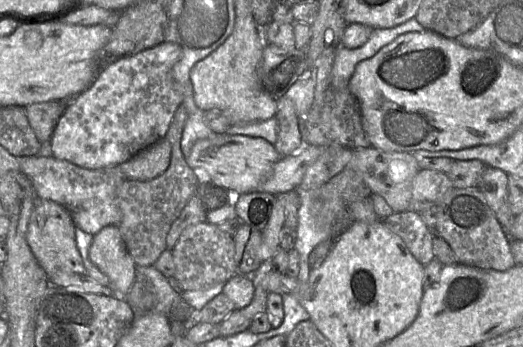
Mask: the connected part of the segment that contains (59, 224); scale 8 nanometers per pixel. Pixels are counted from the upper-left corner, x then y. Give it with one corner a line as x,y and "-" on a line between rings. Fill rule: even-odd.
37,200
29,218
27,243
38,264
47,274
74,272
87,274
75,241
76,227
67,209
51,200

